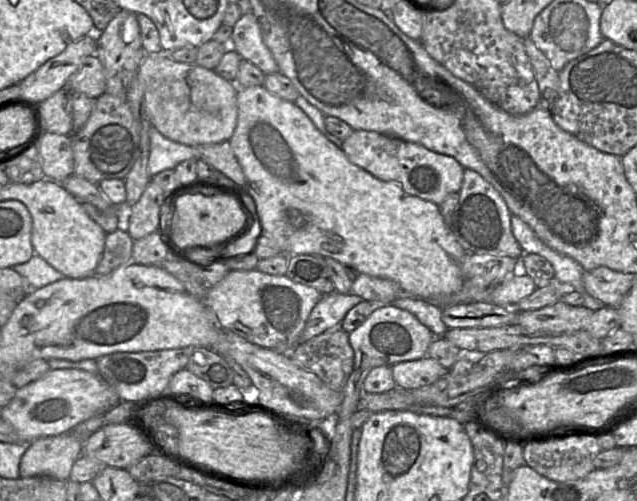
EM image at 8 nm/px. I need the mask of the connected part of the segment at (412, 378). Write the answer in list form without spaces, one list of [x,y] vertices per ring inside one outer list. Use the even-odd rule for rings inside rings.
[[[427,356],[419,360],[399,362],[391,369],[396,386],[405,390],[431,385],[449,372]]]

